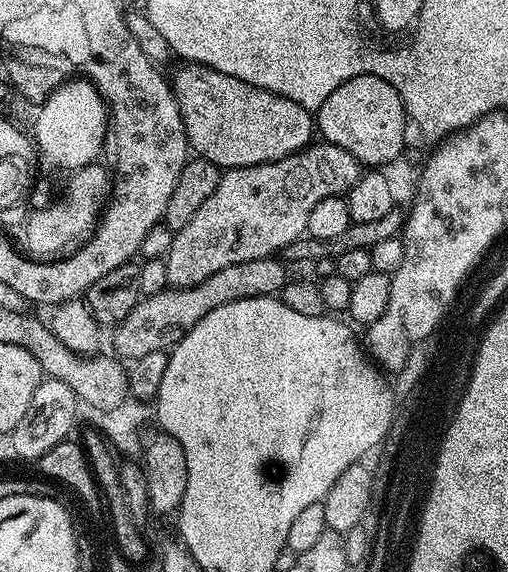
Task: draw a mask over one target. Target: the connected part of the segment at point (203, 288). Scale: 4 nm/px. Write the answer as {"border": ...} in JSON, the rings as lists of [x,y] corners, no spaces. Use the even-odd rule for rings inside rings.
{"border":[[[277,256],[248,259],[248,263],[232,263],[232,267],[223,267],[221,271],[216,271],[216,275],[208,275],[208,279],[204,279],[204,283],[196,283],[196,287],[167,287],[163,293],[142,297],[136,303],[136,307],[128,311],[128,319],[113,326],[113,352],[119,358],[133,359],[140,355],[149,355],[151,351],[169,350],[177,345],[178,340],[196,323],[200,323],[200,319],[208,315],[208,311],[216,311],[216,307],[224,307],[224,303],[232,303],[236,299],[281,294],[288,284],[286,268],[287,262]]]}

